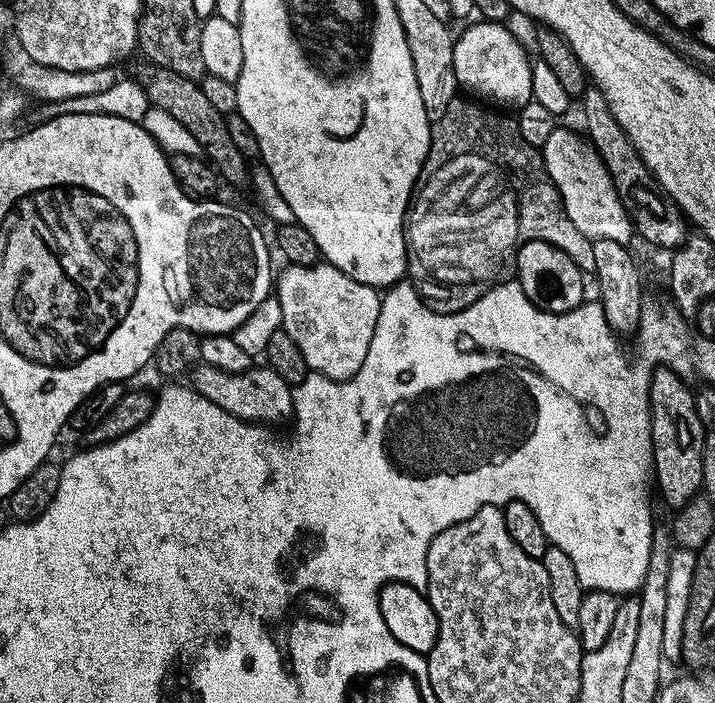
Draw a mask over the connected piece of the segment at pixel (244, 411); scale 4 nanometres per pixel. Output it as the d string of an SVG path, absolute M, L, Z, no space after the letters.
M199 363L190 374L193 391L199 392L216 406L221 406L232 416L251 423L271 424L270 422L288 421L293 417L292 388L277 371L266 364L250 366L244 372L222 371L206 363Z

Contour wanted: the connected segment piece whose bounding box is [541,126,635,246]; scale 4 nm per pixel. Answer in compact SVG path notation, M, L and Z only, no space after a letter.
M557 126L547 138L541 147L541 156L546 166L548 177L554 182L557 190L559 190L560 198L563 202L567 216L582 234L585 234L592 241L608 240L616 241L622 245L629 245L630 240L635 237L635 228L632 220L628 216L628 212L621 204L620 196L617 193L613 179L610 178L609 171L606 170L605 164L597 154L593 145L585 138L581 138L572 131Z

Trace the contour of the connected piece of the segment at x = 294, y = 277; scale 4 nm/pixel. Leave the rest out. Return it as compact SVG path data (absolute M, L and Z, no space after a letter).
M327 262L288 264L285 269L285 272L281 276L279 273L274 280L274 295L276 295L278 302L282 306L283 332L290 334L290 338L294 338L294 343L298 346L298 350L302 350L302 358L306 358L309 369L315 375L325 376L327 380L338 380L341 382L352 379L352 377L358 374L362 362L366 362L366 350L370 350L370 338L374 338L374 326L378 326L378 314L380 313L380 301L382 299L381 293L362 282L354 282L354 278L342 274L342 270L338 270L334 265Z

